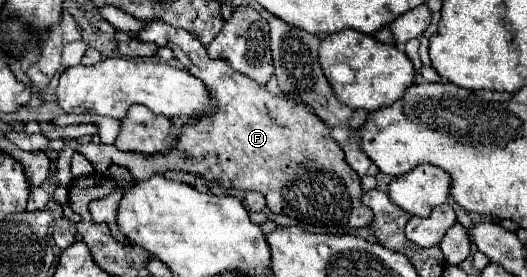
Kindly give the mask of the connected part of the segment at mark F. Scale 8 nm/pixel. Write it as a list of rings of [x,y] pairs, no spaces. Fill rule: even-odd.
[[[151,20],[145,22],[137,38],[157,46],[171,46],[181,64],[193,64],[197,70],[189,72],[201,78],[211,98],[215,98],[217,112],[189,118],[179,128],[175,150],[169,156],[151,156],[151,160],[145,154],[121,152],[115,146],[63,140],[65,146],[87,156],[97,172],[103,174],[109,164],[119,164],[129,168],[135,180],[145,180],[155,172],[191,170],[207,180],[217,178],[225,188],[255,190],[265,196],[267,208],[273,214],[285,214],[305,224],[319,228],[371,224],[373,212],[361,204],[361,180],[345,162],[343,150],[329,136],[329,128],[315,116],[315,110],[295,100],[295,96],[273,96],[267,86],[255,84],[249,76],[235,72],[223,58],[209,58],[201,40],[183,28]]]

